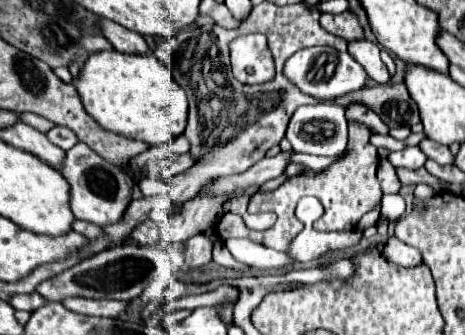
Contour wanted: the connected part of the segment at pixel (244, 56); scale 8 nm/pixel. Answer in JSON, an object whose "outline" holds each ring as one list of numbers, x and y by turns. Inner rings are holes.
{"outline":[[242,35,230,41,230,65,234,77,244,85,268,83,276,77,274,59,268,53,266,39,260,35]]}

